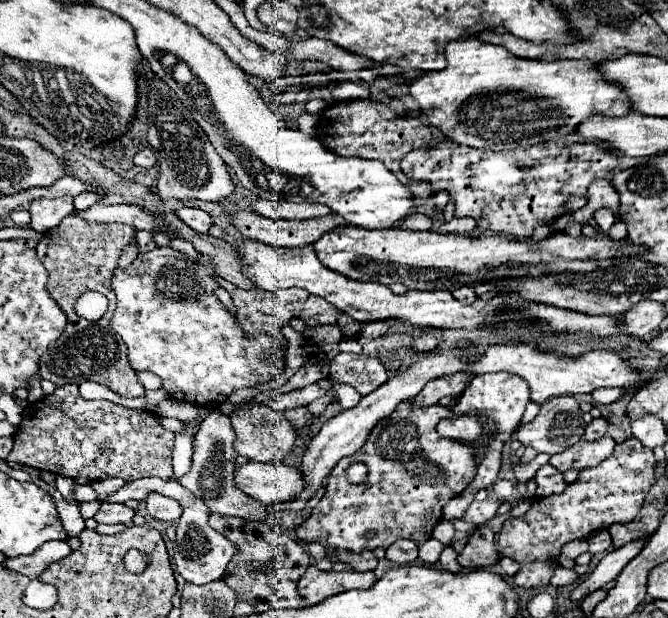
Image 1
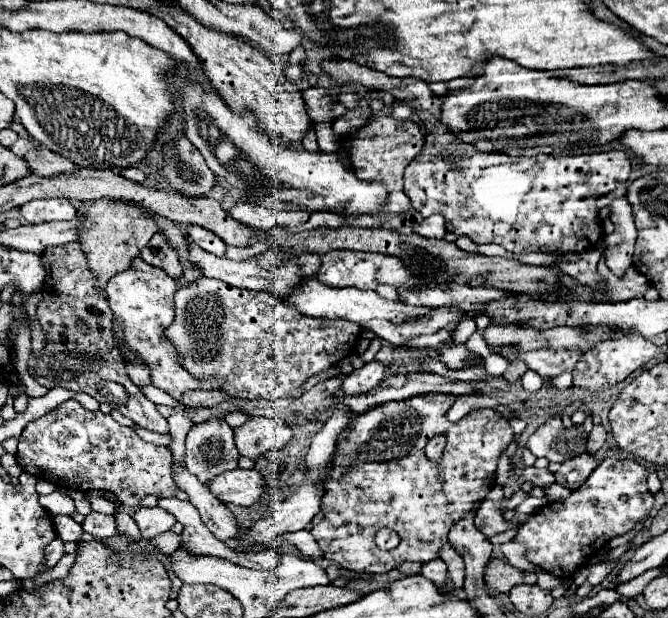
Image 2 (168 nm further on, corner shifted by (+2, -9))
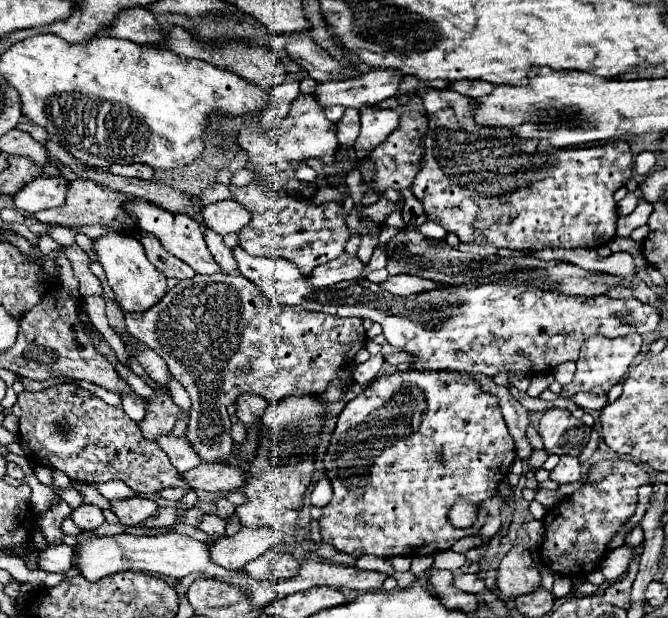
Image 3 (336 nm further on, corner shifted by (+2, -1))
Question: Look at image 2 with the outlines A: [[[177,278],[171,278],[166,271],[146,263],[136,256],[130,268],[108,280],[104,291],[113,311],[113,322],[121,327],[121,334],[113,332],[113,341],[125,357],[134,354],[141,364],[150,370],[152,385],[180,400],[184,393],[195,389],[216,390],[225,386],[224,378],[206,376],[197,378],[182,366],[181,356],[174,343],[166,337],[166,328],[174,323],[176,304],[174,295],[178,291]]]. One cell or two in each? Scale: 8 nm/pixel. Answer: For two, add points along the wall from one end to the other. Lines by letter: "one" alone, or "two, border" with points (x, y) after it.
A: one

